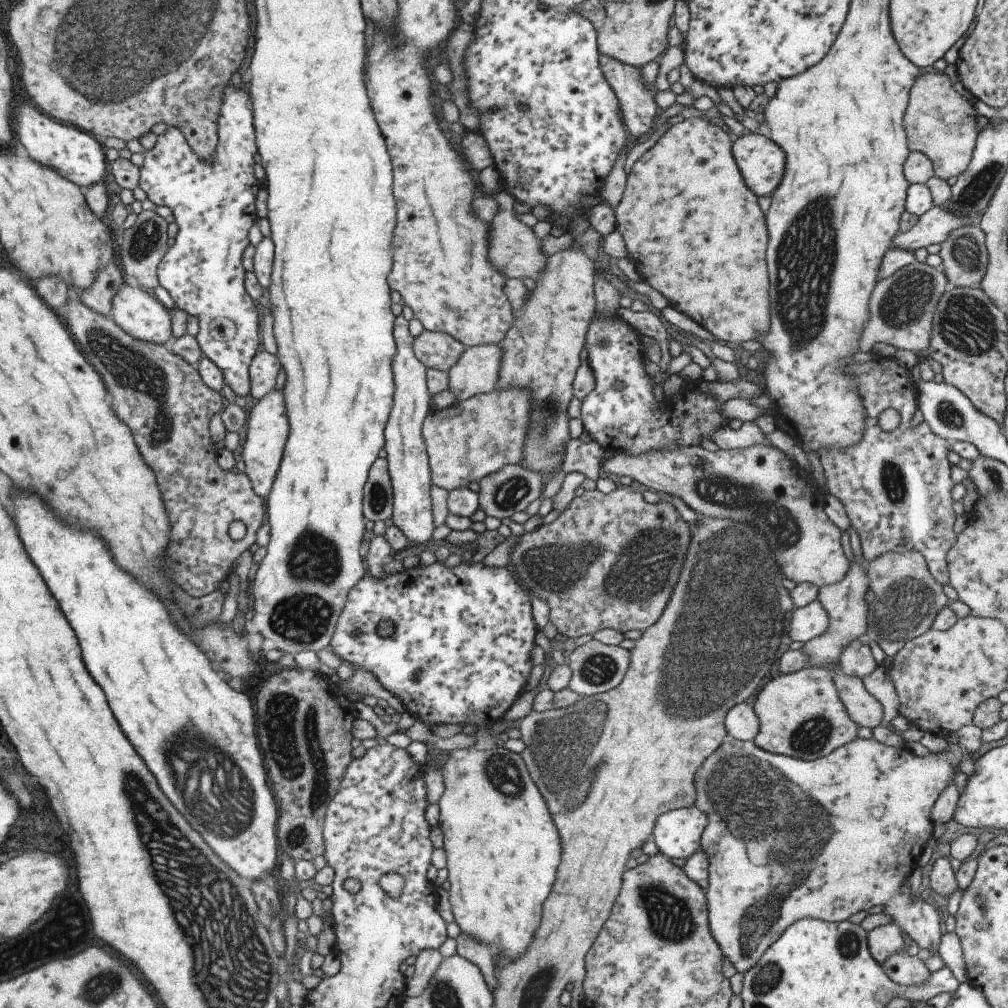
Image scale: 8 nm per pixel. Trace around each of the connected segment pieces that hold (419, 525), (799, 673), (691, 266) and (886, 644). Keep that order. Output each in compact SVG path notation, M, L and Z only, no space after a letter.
M402 315L394 318L392 326L392 337L396 346L396 354L392 356L391 370L394 384L392 394L392 407L384 428L384 448L387 472L392 486L392 524L406 536L409 544L430 544L431 532L435 528L431 518L431 508L429 500L430 472L428 469L428 456L426 455L425 445L422 441L422 422L427 413L430 403L430 394L426 387L426 368L415 358L412 351L412 334L408 331L408 321Z
M787 650L781 654L777 666L779 675L763 686L752 704L759 721L752 741L764 751L812 761L850 743L856 737L858 726L851 722L838 699L831 673L805 666L803 651Z
M693 117L684 119L671 125L662 134L662 136L646 150L639 159L637 159L626 176L625 186L621 198L613 210L615 219L615 228L631 228L631 234L621 234L625 238L626 250L629 253L630 260L643 282L649 284L651 288L660 292L669 302L669 304L686 314L696 324L703 327L709 334L712 334L717 341L731 342L741 344L745 340L754 339L759 333L765 334L770 323L770 300L767 296L767 270L765 270L765 244L767 244L767 232L765 232L765 222L763 214L759 210L756 196L745 186L743 177L731 156L732 142L722 128L710 124L705 119Z
M918 552L885 553L875 560L865 564L867 566L868 588L875 594L873 601L868 603L865 641L873 640L887 656L894 655L908 640L923 634L932 626L937 613L948 604L949 599L941 591L941 585L933 580L928 571L925 559Z

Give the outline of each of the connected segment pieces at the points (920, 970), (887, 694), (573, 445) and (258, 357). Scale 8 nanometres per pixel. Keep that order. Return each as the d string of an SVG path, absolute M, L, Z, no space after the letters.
M905 949L891 955L881 966L892 983L906 987L923 984L930 975L921 959L908 956Z
M875 667L869 676L862 676L861 683L867 693L881 705L882 717L879 726L887 727L889 721L898 715L899 701L884 667Z
M569 439L565 444L565 454L560 469L565 473L581 472L592 481L598 480L598 462L604 457L604 450L591 440L583 443L579 439Z
M264 350L256 352L248 366L250 391L247 397L249 400L255 402L271 392L279 370L281 365L275 355Z

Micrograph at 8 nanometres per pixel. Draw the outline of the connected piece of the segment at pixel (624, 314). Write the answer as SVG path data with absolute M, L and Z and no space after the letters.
M618 307L615 313L622 321L625 320L640 334L649 336L657 343L661 350L661 358L657 366L665 371L672 358L668 352L668 339L670 335L667 333L665 326L661 324L661 320L648 310L634 312Z

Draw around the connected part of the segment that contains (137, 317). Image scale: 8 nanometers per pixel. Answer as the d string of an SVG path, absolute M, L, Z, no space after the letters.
M126 280L115 293L110 306L110 318L130 337L154 345L167 346L173 339L170 312L153 296L139 285Z

